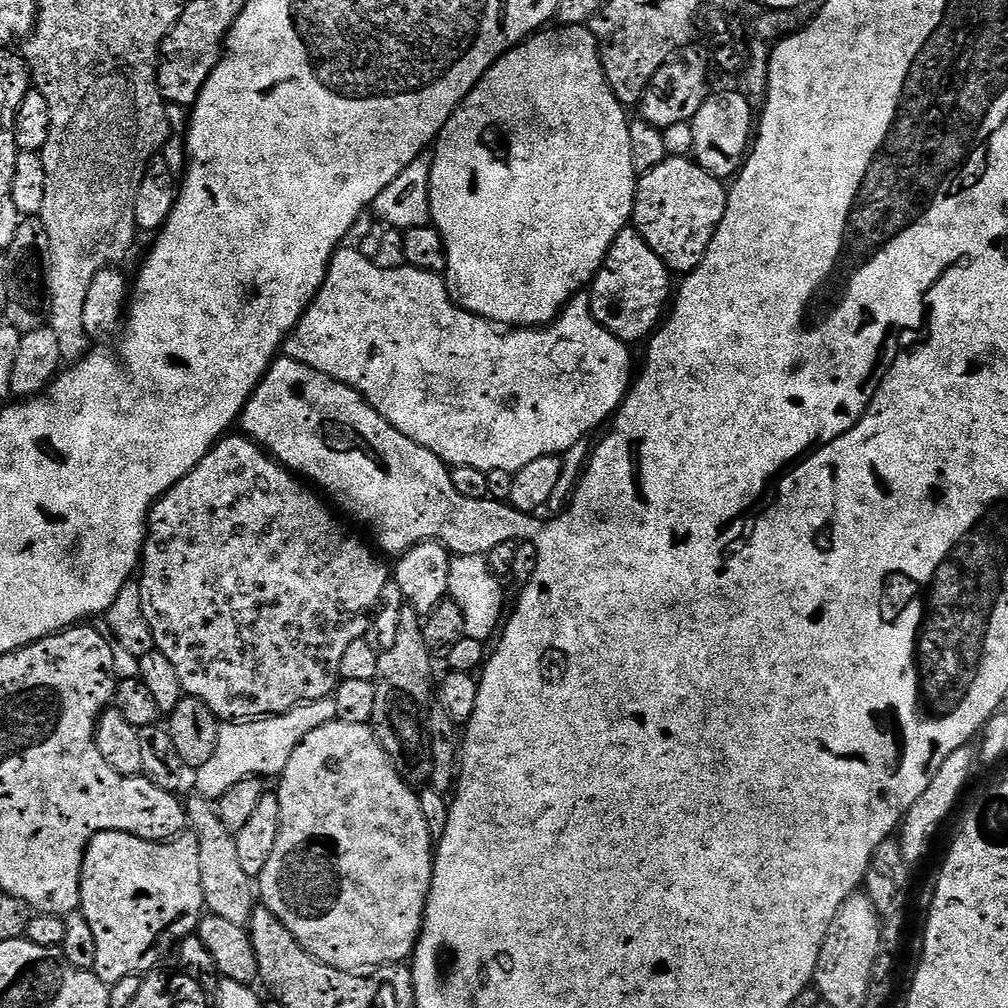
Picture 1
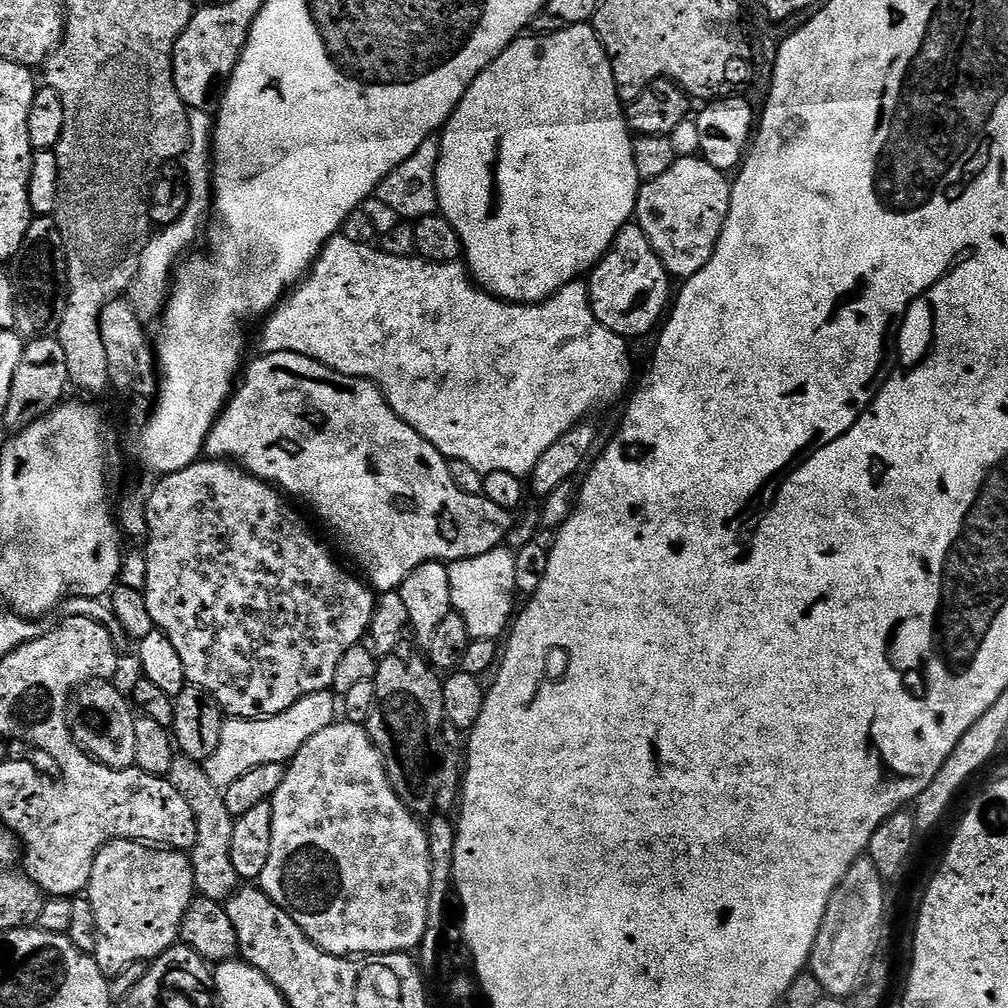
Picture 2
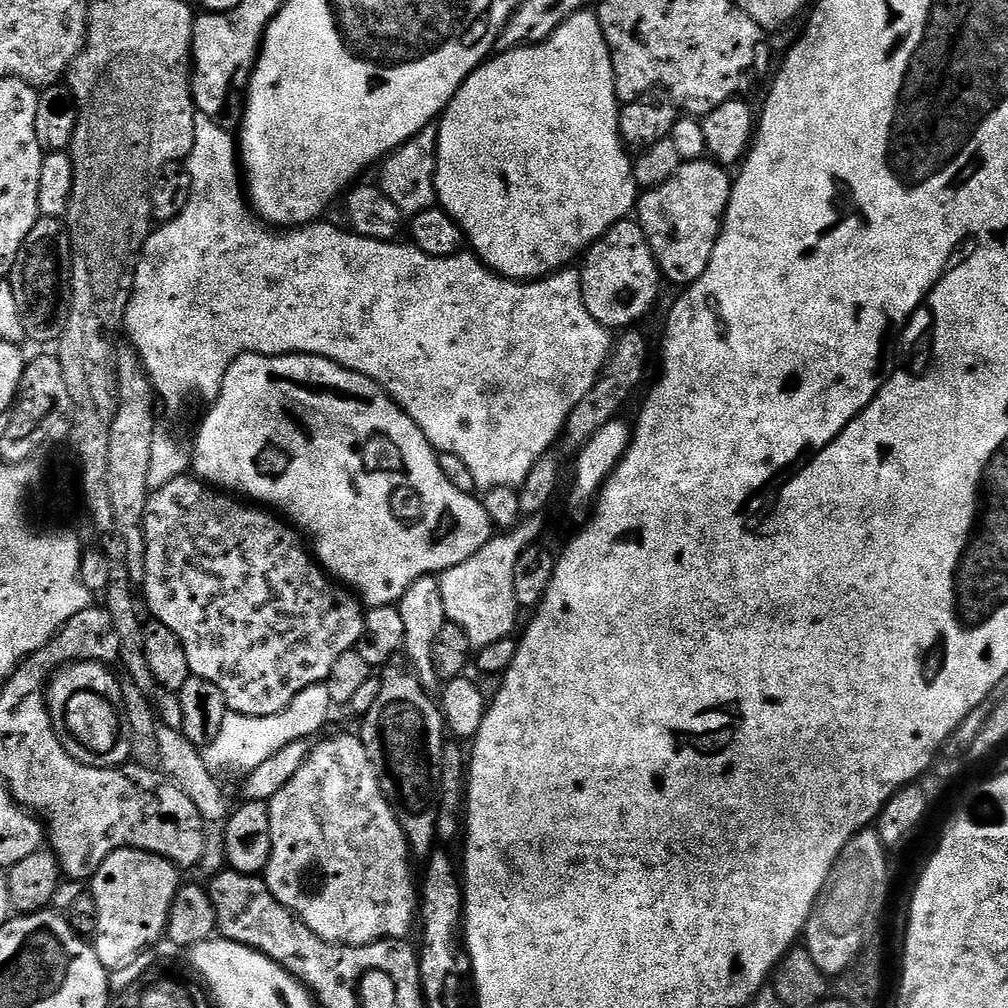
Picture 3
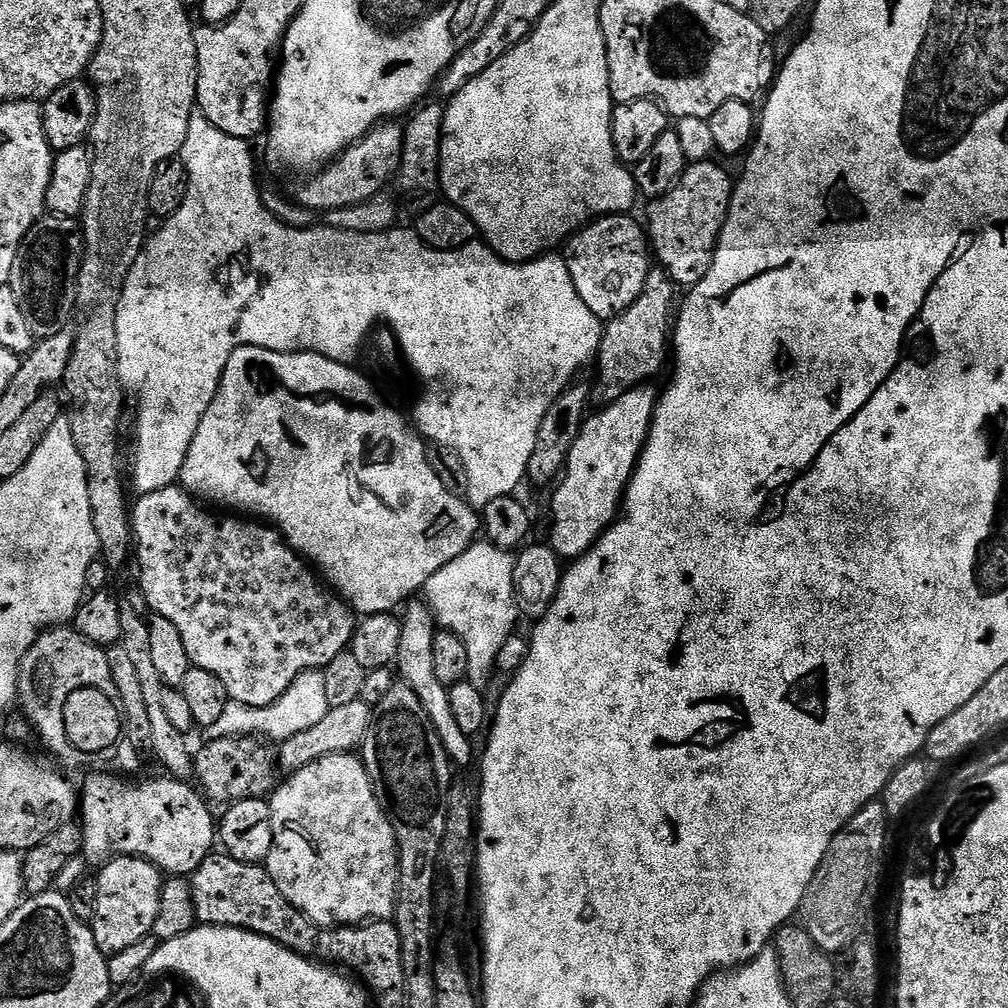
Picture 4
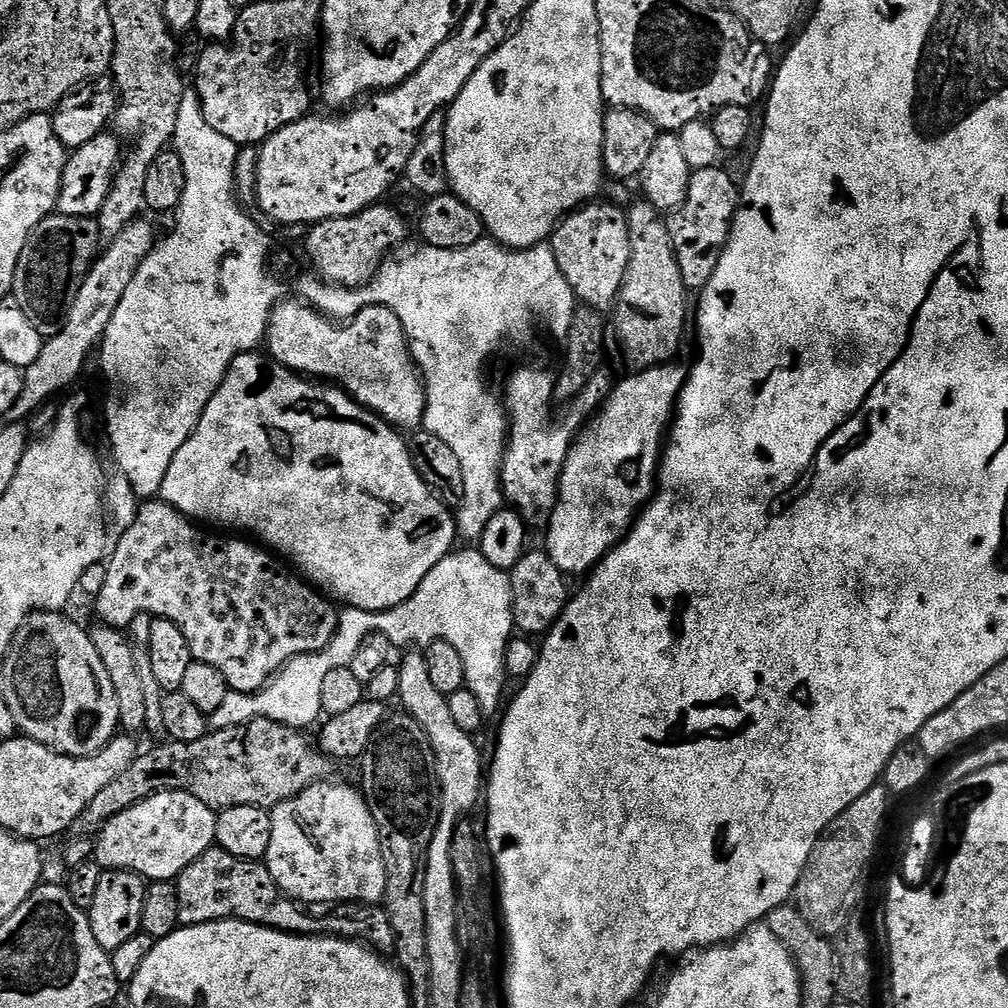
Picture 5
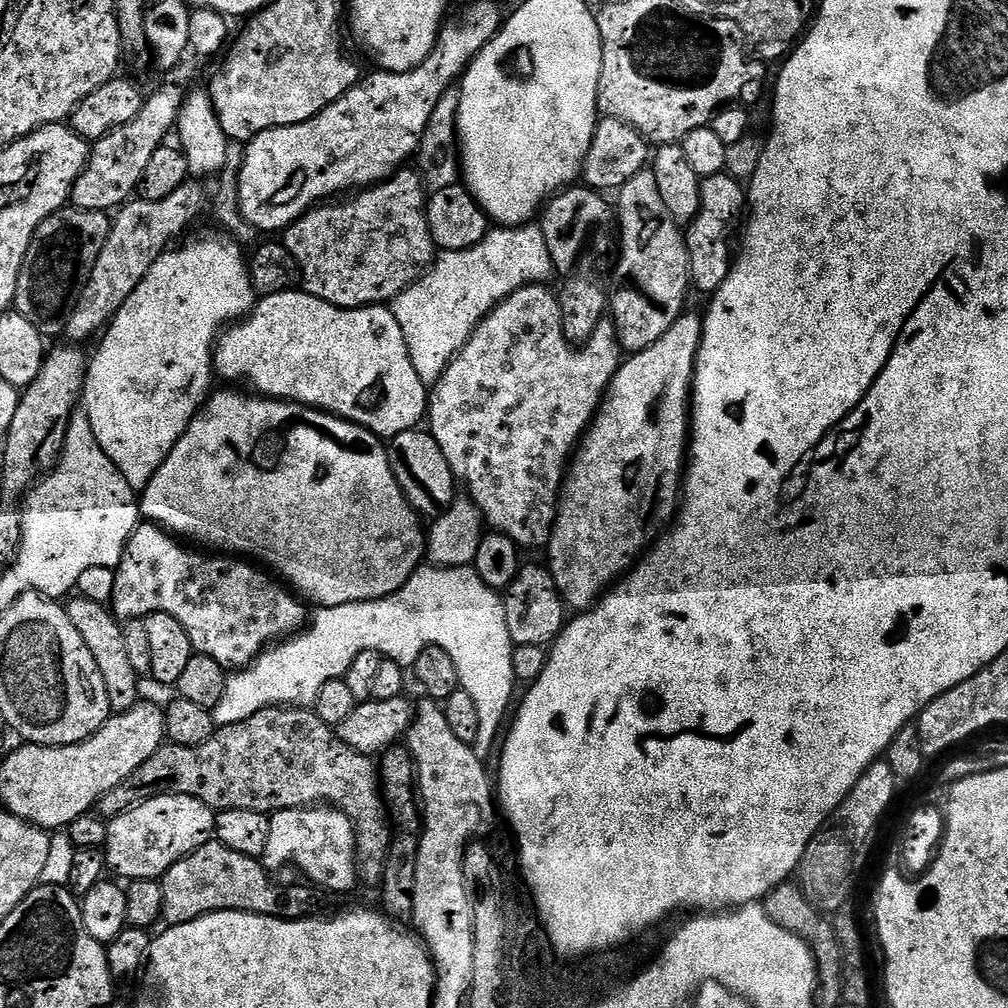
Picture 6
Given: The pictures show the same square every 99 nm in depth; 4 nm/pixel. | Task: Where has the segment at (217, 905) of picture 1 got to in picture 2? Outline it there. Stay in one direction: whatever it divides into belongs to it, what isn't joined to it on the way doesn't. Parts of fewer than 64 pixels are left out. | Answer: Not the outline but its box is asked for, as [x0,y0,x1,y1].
[166,754,242,902]

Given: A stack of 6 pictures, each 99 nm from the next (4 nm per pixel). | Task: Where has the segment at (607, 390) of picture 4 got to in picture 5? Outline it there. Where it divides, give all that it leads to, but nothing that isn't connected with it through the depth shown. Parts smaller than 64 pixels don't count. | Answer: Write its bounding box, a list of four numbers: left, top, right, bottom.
[606,198,686,370]

